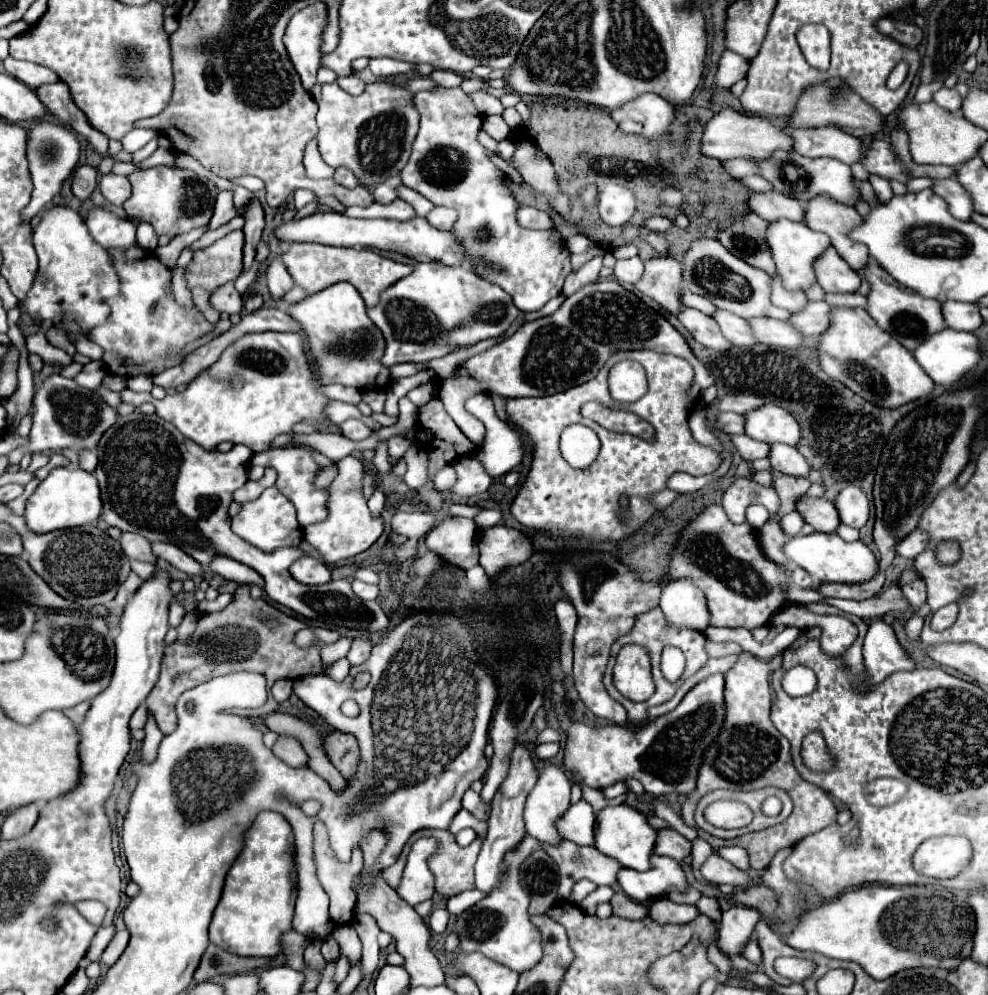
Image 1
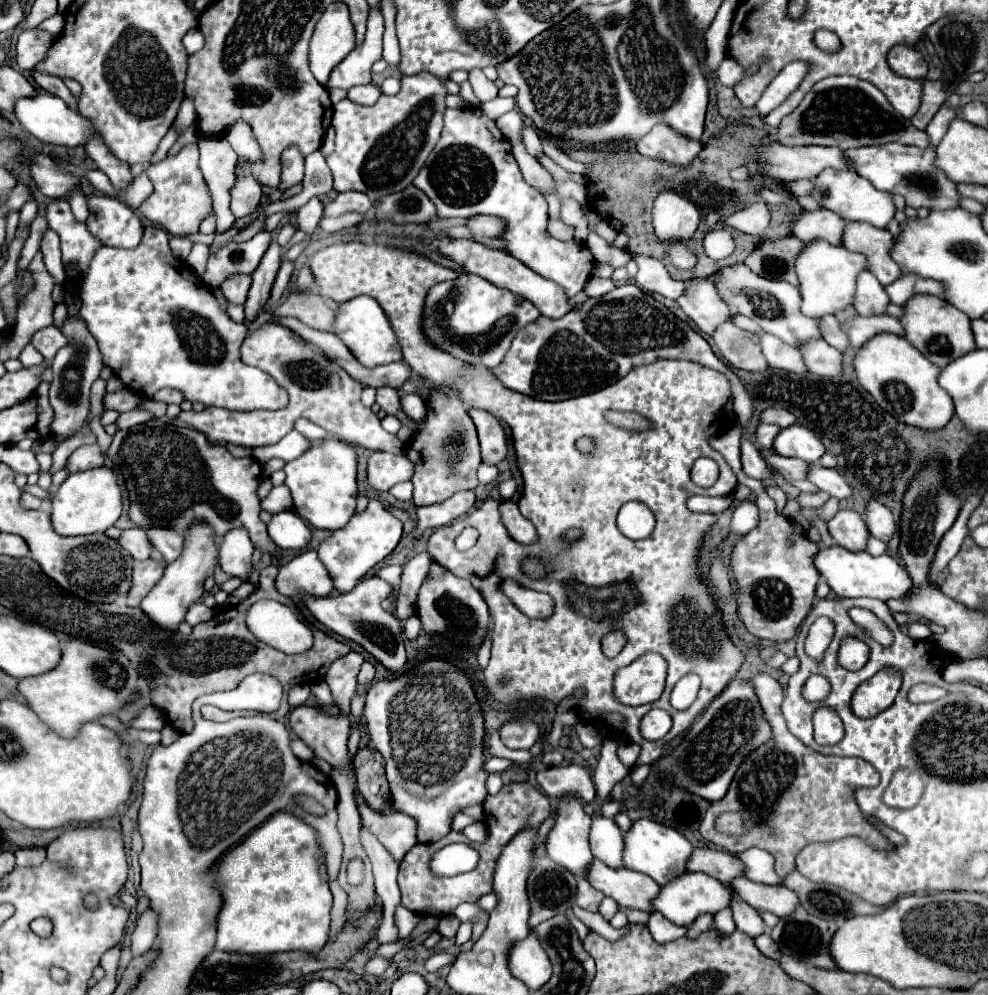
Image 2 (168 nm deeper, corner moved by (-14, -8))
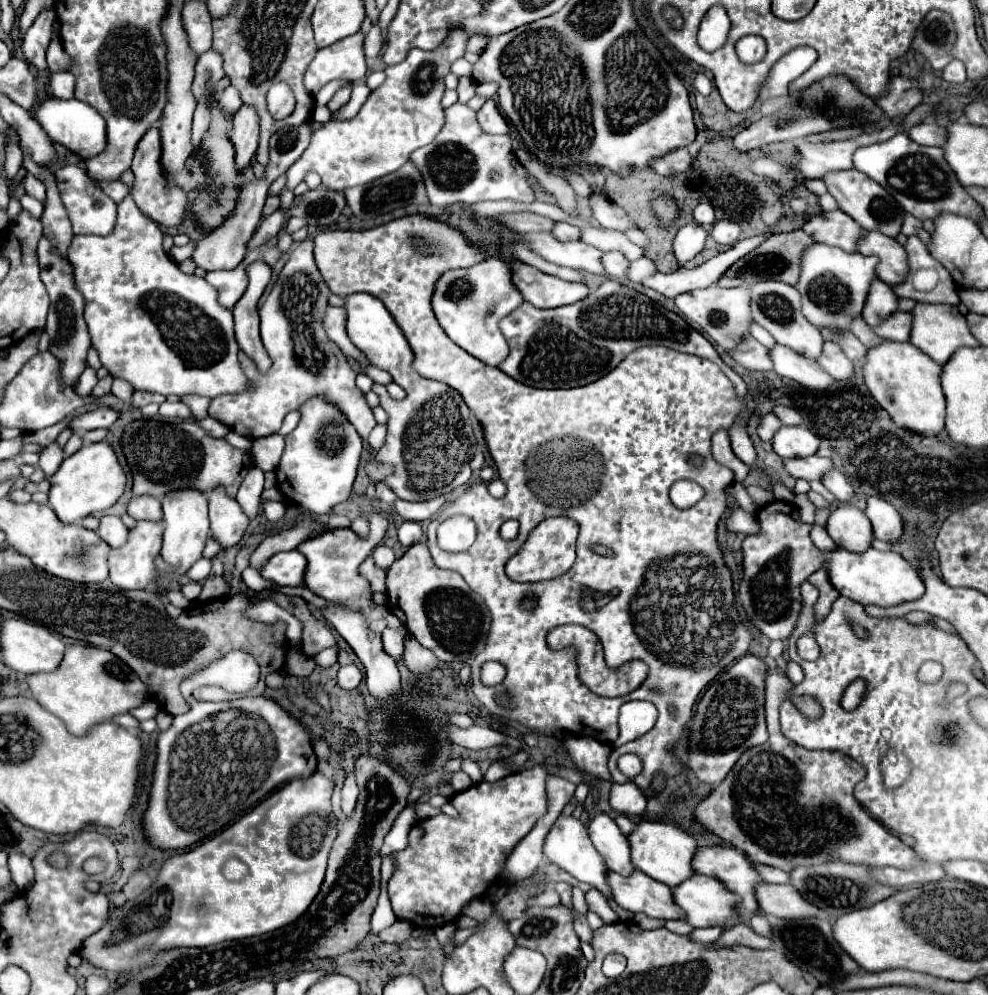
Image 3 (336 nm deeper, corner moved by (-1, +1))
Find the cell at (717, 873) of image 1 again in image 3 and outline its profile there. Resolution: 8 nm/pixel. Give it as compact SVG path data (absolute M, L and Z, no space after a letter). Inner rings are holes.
M759 883L755 887L755 899L759 903L759 909L773 917L815 917L819 915L819 909L803 901L803 897L799 897L799 891L789 883L785 885Z

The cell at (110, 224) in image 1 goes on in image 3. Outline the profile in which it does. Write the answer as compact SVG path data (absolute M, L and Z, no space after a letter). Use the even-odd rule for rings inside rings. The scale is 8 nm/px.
M67 165L67 167L61 167L55 173L55 177L59 183L61 199L69 211L69 219L71 219L75 235L83 235L83 233L109 235L109 233L113 233L115 221L117 221L117 203L97 187L97 183L87 175L85 169L75 167L75 165Z

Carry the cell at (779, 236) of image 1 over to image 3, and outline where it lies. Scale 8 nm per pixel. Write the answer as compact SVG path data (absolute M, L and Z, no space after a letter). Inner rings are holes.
M825 243L807 245L801 253L799 281L795 289L801 293L801 311L815 327L849 329L855 315L861 313L867 295L867 285L875 279L877 257L865 257L861 253L847 253L839 247Z

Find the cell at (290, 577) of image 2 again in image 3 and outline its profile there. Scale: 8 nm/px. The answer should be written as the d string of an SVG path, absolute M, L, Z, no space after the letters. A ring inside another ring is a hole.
M291 549L291 551L273 555L259 573L265 579L271 579L279 585L303 587L305 585L305 569L307 569L305 555L299 553L297 549Z

